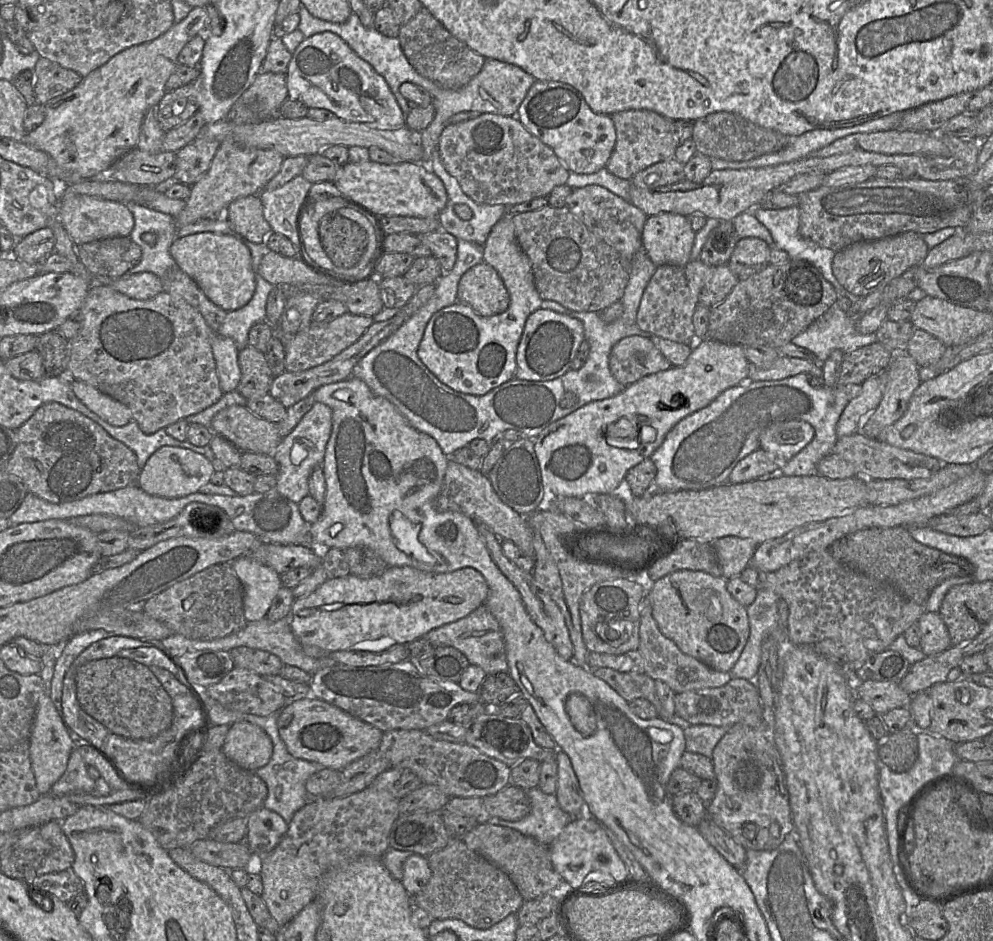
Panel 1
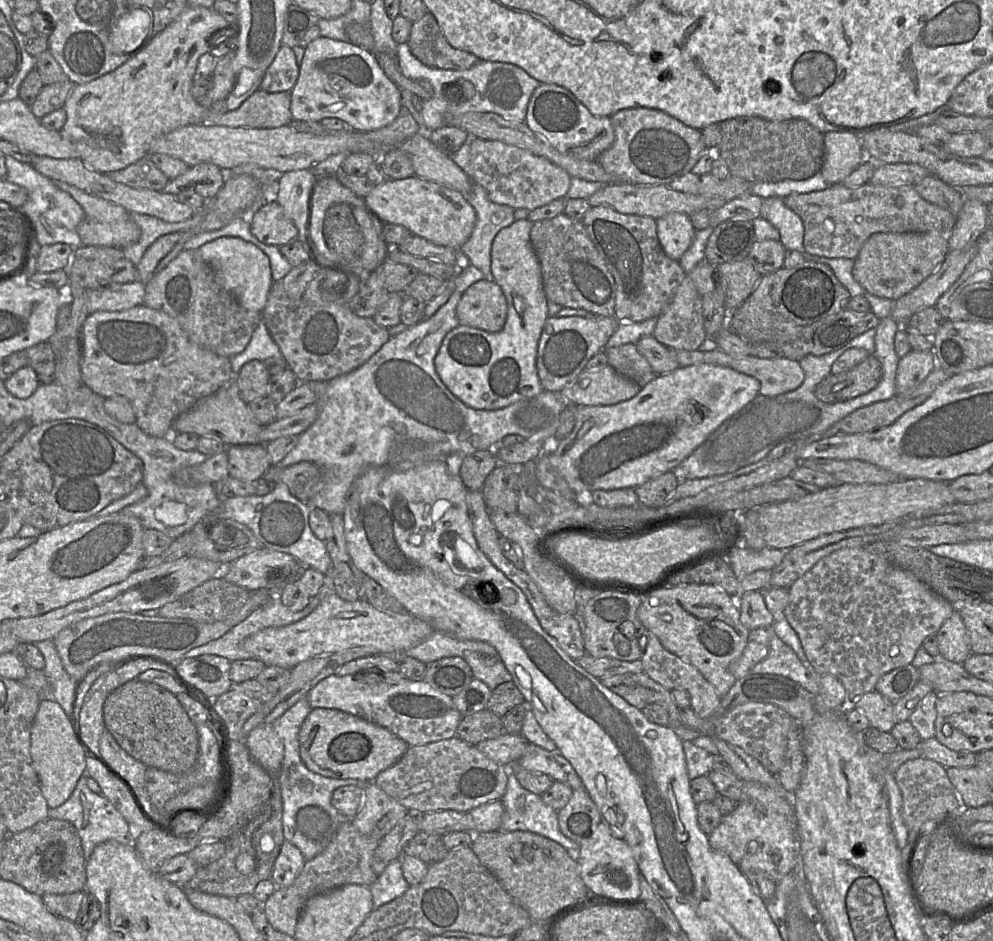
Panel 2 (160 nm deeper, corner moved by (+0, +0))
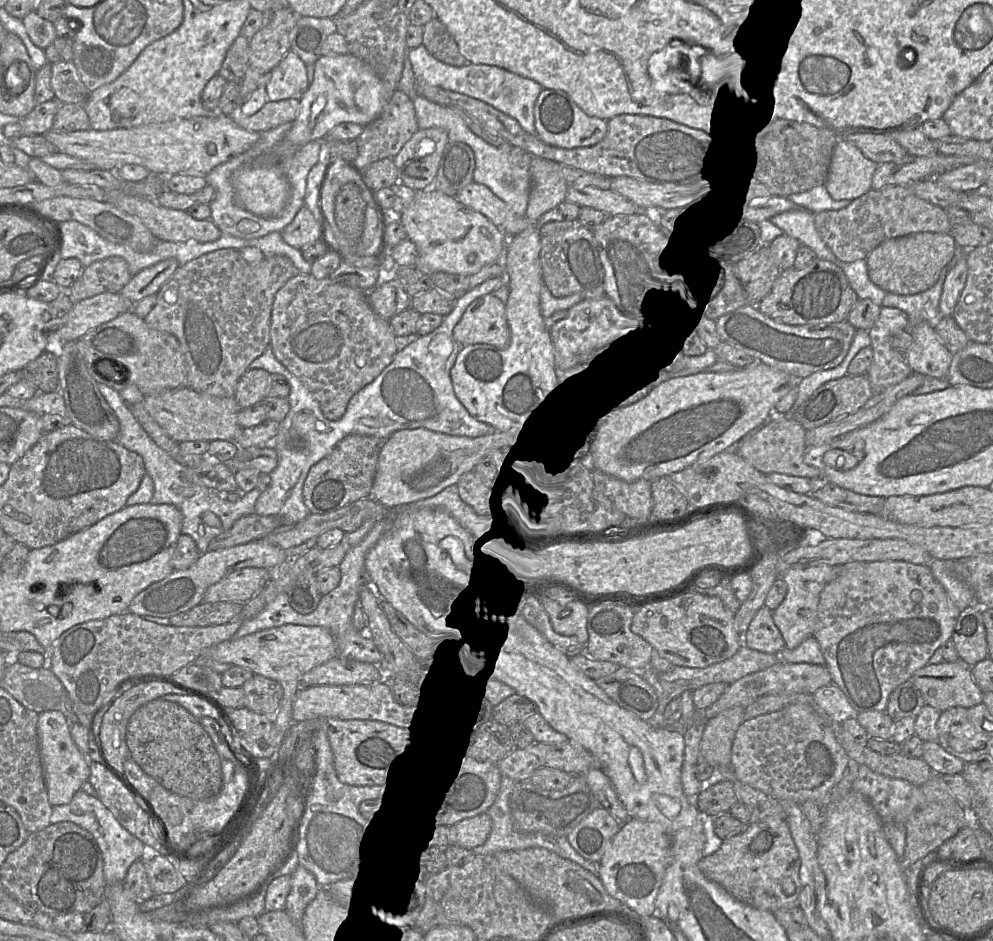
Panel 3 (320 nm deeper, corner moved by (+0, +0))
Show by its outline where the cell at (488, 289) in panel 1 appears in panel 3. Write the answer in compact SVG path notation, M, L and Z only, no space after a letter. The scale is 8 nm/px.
M493 293L475 299L455 326L453 337L462 347L487 344L506 348L510 341L506 304Z

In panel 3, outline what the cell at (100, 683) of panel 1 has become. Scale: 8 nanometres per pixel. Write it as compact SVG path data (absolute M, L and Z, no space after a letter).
M165 697L140 707L126 729L130 757L163 787L195 800L216 796L223 785L221 759L198 719L179 704Z

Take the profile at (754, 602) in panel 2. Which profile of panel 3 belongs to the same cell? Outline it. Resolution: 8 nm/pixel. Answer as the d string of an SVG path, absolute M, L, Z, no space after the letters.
M762 606L753 617L744 635L744 643L751 649L778 654L786 648L785 641L772 619L772 611Z

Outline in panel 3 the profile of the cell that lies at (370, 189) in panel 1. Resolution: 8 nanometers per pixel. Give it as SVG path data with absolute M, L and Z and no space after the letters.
M434 187L417 192L398 217L407 239L417 247L416 268L425 275L435 272L470 276L497 262L505 246L505 234L490 219Z

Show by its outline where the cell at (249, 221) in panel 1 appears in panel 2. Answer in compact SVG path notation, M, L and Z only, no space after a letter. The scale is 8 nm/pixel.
M276 201L264 204L249 223L252 234L266 245L280 246L298 236L296 226Z

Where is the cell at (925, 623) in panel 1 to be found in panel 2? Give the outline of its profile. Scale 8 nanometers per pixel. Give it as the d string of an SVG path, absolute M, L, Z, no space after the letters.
M957 609L944 621L936 636L940 658L963 664L972 654L968 633Z

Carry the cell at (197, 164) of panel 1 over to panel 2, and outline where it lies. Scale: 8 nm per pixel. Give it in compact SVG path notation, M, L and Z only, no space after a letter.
M212 163L189 166L187 171L170 179L162 191L175 196L183 190L192 190L204 199L214 197L222 188L225 172Z

